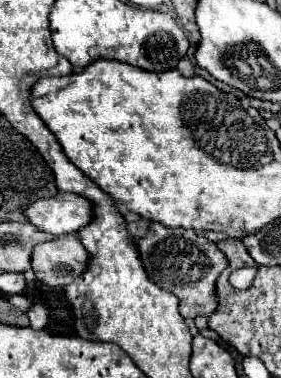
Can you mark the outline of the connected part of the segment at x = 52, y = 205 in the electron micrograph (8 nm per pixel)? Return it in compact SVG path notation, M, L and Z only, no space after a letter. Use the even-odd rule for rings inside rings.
M57 193L49 199L37 199L21 211L39 231L67 235L85 227L93 219L93 207L85 197L75 193Z

